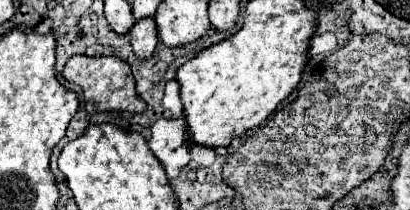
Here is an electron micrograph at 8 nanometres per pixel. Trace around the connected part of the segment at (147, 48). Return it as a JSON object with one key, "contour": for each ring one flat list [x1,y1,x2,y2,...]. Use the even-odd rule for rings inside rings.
{"contour":[[152,17,136,21,128,31,128,35,130,35,134,55,138,59,148,59,154,53,154,47,158,43,158,29]]}

